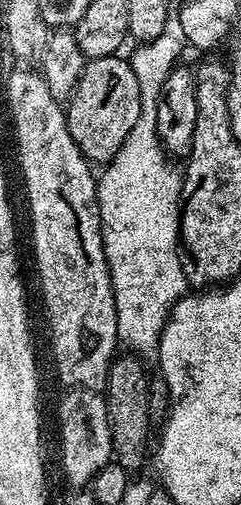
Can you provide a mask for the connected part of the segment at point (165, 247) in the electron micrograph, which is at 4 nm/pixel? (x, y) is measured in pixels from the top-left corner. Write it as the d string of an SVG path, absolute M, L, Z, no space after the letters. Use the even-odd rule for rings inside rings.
M168 17L167 23L165 24L165 32L161 32L161 36L157 36L152 42L145 42L136 45L135 51L129 54L129 61L133 72L139 77L139 87L141 88L141 96L143 97L143 108L145 112L137 120L137 124L133 124L133 132L129 132L127 142L124 144L118 152L116 152L114 158L111 159L109 165L106 167L107 170L97 182L97 189L99 192L99 228L103 231L103 251L107 257L107 267L111 273L111 287L115 293L115 311L117 312L117 336L119 342L122 345L127 345L126 349L130 353L136 356L148 356L147 354L154 355L159 348L159 337L163 334L163 325L167 323L167 317L171 315L171 310L175 306L175 303L182 299L183 295L188 293L189 283L187 277L183 274L183 260L181 257L181 239L179 236L179 220L181 217L181 174L175 171L175 166L172 159L169 157L166 150L159 145L159 137L155 131L155 116L154 111L155 103L159 96L159 91L162 87L163 80L168 78L172 70L176 69L179 57L183 54L183 46L185 47L185 39L183 37L183 29L179 23L178 17Z

